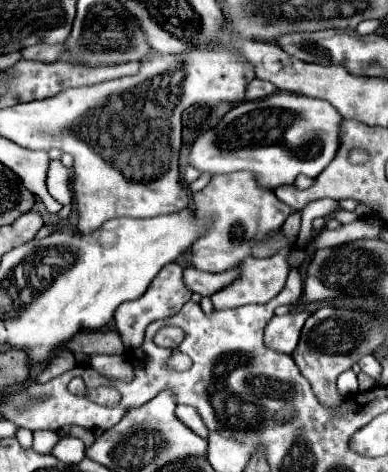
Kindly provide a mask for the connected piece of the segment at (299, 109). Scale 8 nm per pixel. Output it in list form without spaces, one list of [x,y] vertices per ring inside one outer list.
[[[277,91],[265,99],[241,101],[215,127],[195,139],[189,151],[189,165],[213,177],[233,171],[251,171],[257,175],[257,185],[269,189],[293,185],[297,175],[315,179],[337,153],[339,123],[341,115],[327,101],[305,95]]]

